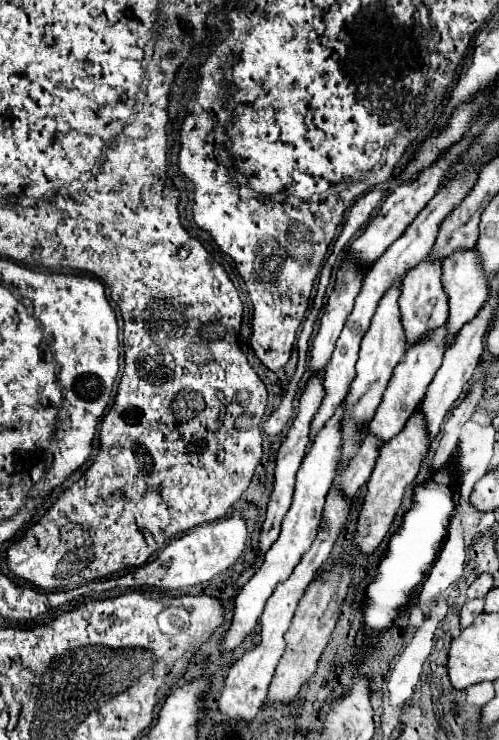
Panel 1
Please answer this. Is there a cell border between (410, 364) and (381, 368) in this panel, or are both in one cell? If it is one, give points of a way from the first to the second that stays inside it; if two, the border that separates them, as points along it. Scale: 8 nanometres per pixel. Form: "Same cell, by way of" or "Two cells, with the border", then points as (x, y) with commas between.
Two cells, with the border (369, 421), (374, 417), (388, 382), (392, 377), (392, 372), (396, 364), (405, 356), (407, 347)

